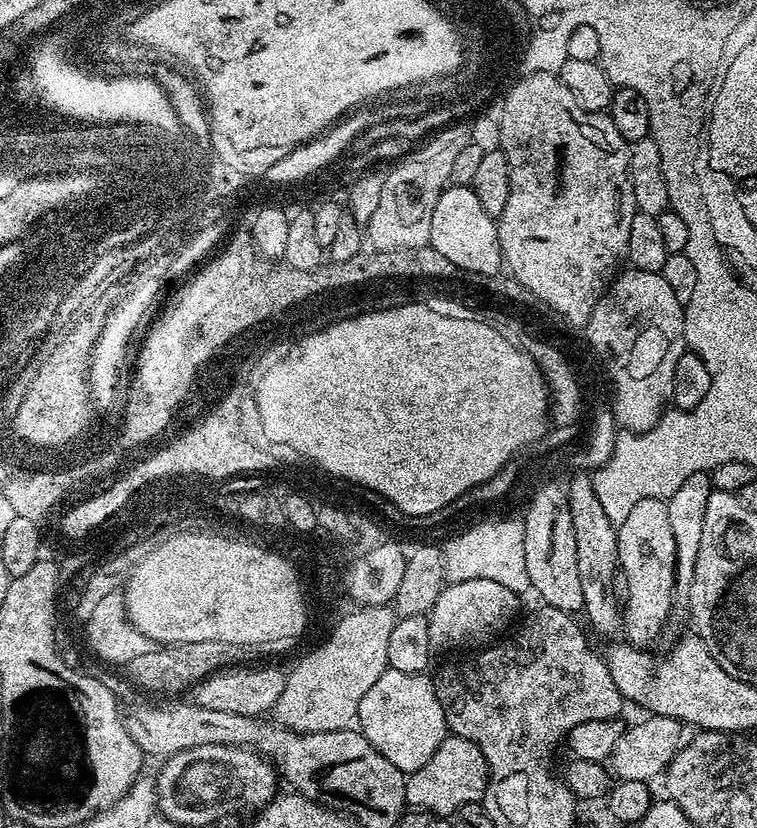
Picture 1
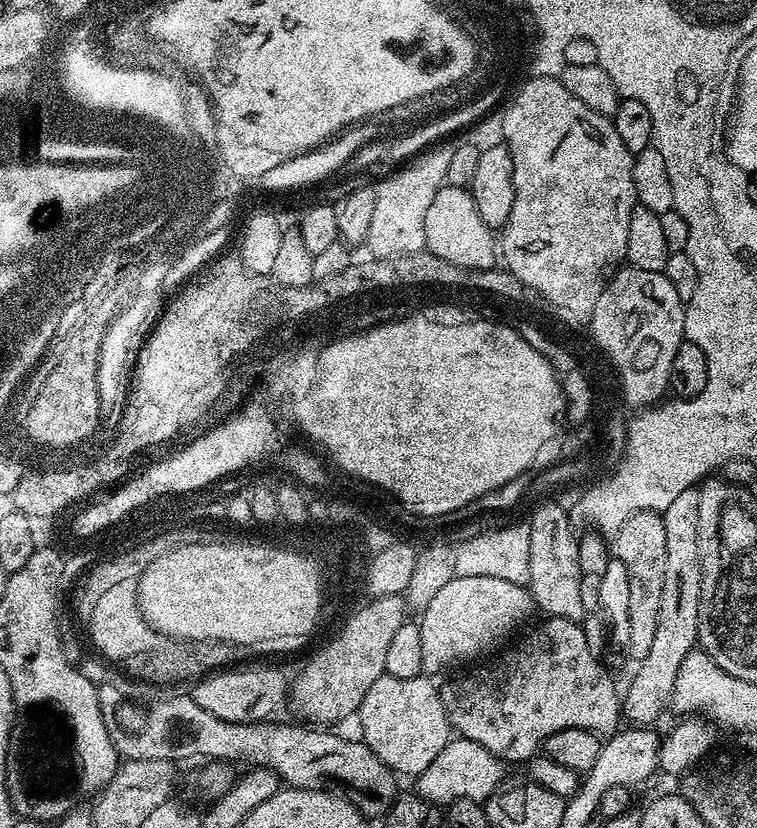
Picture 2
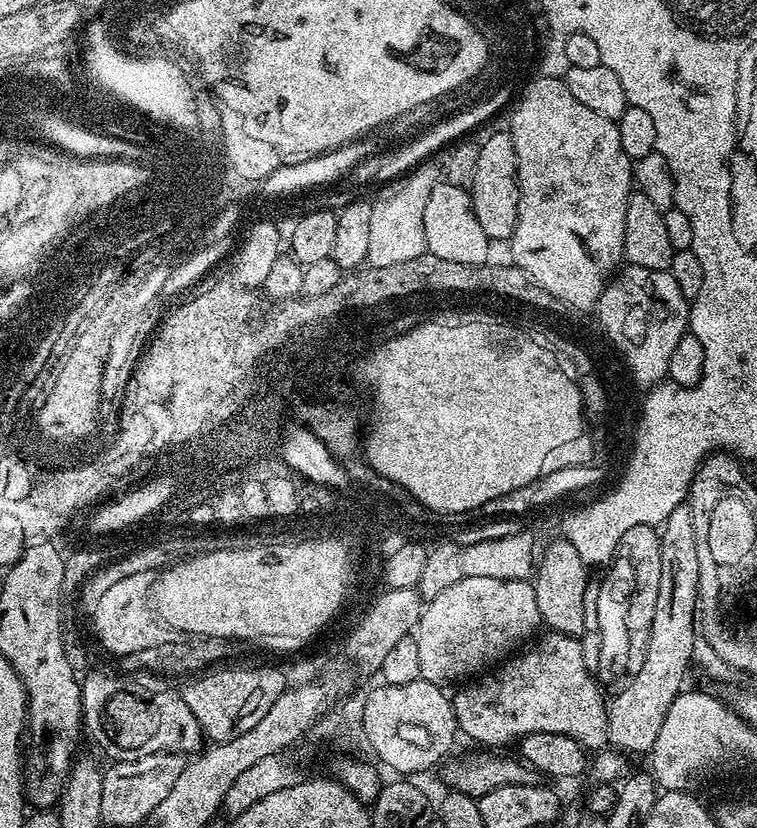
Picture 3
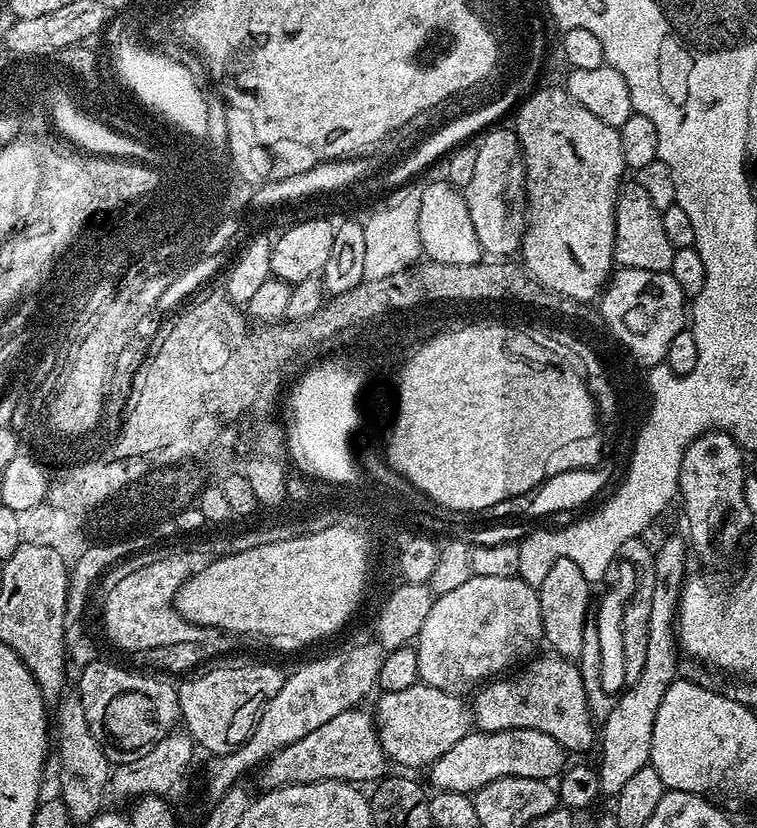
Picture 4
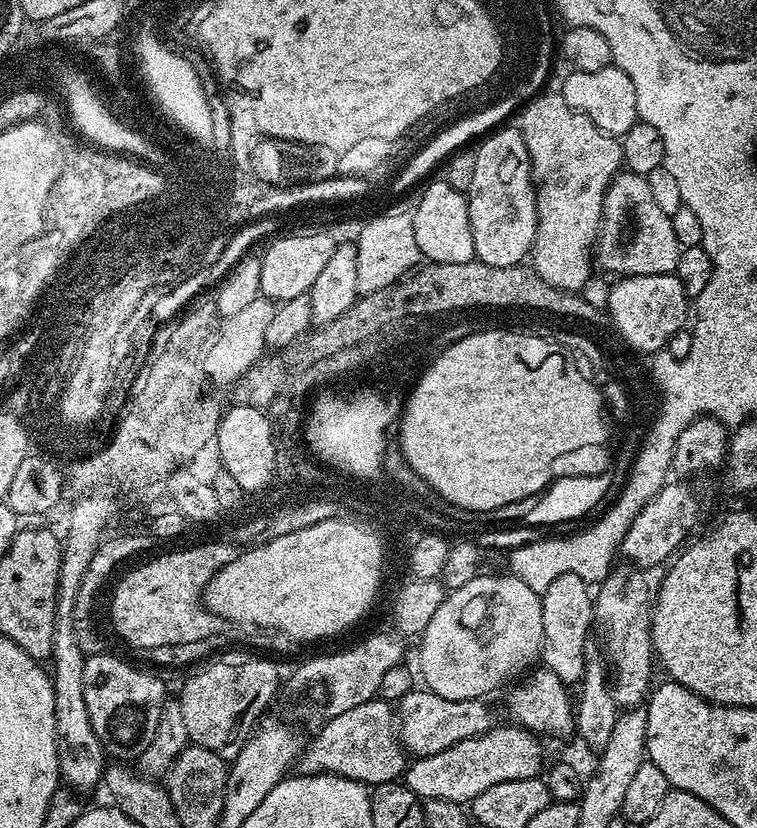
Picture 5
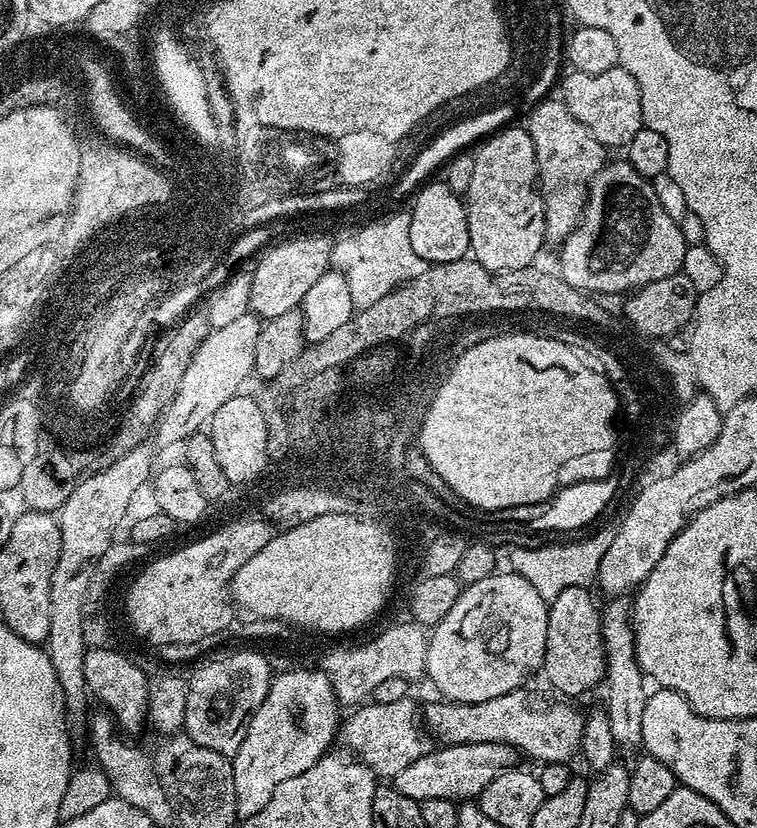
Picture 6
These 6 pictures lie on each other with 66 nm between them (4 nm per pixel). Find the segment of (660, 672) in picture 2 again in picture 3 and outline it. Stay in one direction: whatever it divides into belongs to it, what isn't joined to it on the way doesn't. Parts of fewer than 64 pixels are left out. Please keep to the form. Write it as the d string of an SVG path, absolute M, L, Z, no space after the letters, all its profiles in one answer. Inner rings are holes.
M687 503L679 504L674 510L670 510L670 518L666 518L662 527L659 529L660 545L662 546L662 579L660 589L658 589L658 603L654 609L654 626L650 626L650 646L646 646L646 658L642 661L642 670L631 673L623 681L624 689L617 694L616 697L607 701L608 706L608 730L606 739L609 740L613 749L619 750L625 754L633 754L632 752L644 752L644 754L651 753L654 746L654 738L658 738L658 730L662 730L662 722L666 719L666 710L670 710L670 706L674 702L674 698L679 696L682 689L685 687L684 675L688 672L688 663L692 660L692 651L696 648L696 640L698 644L698 601L700 599L700 591L698 590L698 578L700 571L698 570L698 542L694 534L694 518L692 512L687 506Z

